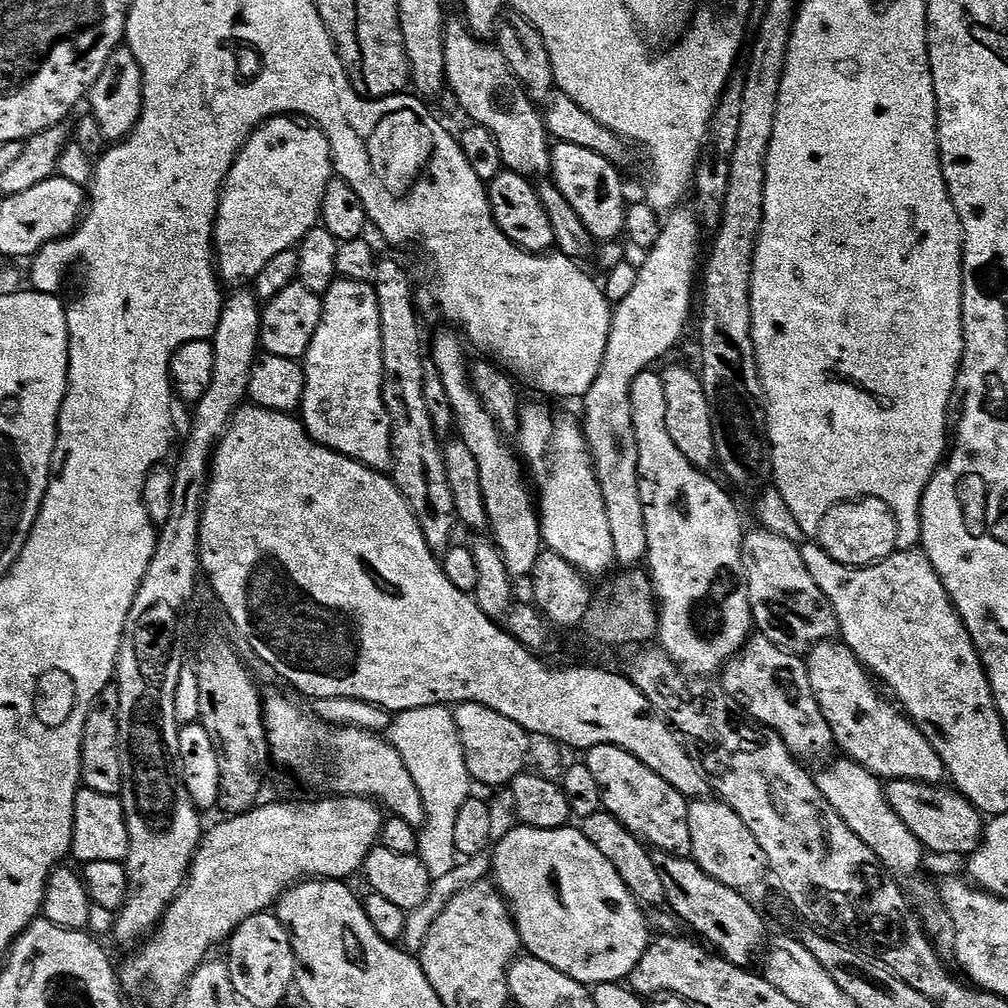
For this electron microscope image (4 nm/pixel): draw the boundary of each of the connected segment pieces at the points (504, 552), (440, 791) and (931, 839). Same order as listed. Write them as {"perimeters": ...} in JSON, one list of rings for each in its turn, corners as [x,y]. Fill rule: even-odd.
{"perimeters":[[[[455,331],[452,332],[440,332],[433,338],[430,358],[446,385],[446,395],[450,398],[454,417],[455,435],[466,442],[470,454],[474,454],[474,459],[478,462],[478,478],[482,482],[482,498],[488,515],[490,539],[499,550],[509,575],[513,578],[528,578],[534,570],[534,562],[538,562],[538,554],[545,547],[544,536],[540,533],[540,513],[534,503],[533,493],[531,496],[524,485],[524,472],[520,469],[519,458],[504,441],[507,440],[505,433],[501,432],[500,425],[485,410],[480,395],[472,389],[470,359],[464,353],[465,341]]],[[[448,706],[439,708],[419,708],[401,712],[395,717],[392,729],[386,732],[387,739],[400,751],[410,778],[418,786],[424,803],[424,826],[420,833],[420,861],[432,875],[432,879],[443,878],[458,863],[458,853],[454,846],[454,825],[458,822],[458,810],[462,802],[470,799],[474,781],[467,772],[464,761],[463,744],[455,726],[453,709]]],[[[890,780],[883,785],[894,814],[902,820],[929,853],[967,858],[980,845],[986,827],[985,817],[968,799],[951,787],[923,784],[917,780]]]]}

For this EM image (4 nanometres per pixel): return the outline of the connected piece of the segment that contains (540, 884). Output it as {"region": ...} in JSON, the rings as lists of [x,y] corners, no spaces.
{"region":[[[515,826],[504,838],[494,844],[490,855],[492,857],[491,879],[508,904],[509,913],[516,924],[516,932],[520,936],[520,943],[527,955],[538,958],[542,962],[550,962],[550,966],[554,966],[554,970],[562,970],[562,974],[574,978],[580,984],[595,986],[627,981],[629,974],[634,970],[634,966],[638,966],[642,954],[646,954],[648,949],[650,920],[647,915],[644,917],[645,909],[632,897],[626,882],[622,882],[622,878],[618,878],[618,870],[614,870],[614,865],[592,845],[590,838],[586,838],[586,834],[580,832],[579,827],[565,826],[554,830],[542,830],[541,828]]]}

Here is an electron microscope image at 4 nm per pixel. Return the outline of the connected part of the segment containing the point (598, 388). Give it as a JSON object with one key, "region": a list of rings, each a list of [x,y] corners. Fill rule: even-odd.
{"region":[[[679,206],[673,208],[671,212],[663,217],[660,225],[660,233],[658,234],[658,242],[654,242],[652,248],[647,249],[644,261],[639,261],[636,273],[638,274],[638,282],[634,282],[633,292],[626,298],[622,298],[622,302],[615,305],[612,313],[612,325],[610,326],[610,338],[606,342],[606,354],[602,358],[602,366],[598,370],[598,378],[594,378],[594,386],[590,386],[590,390],[582,398],[584,404],[584,420],[582,419],[582,427],[584,429],[584,437],[588,443],[588,452],[592,456],[592,466],[596,469],[596,481],[602,490],[602,498],[606,502],[606,522],[610,524],[610,538],[614,540],[614,554],[616,555],[616,564],[624,570],[636,570],[645,563],[648,555],[648,543],[646,542],[646,522],[642,514],[642,498],[640,497],[640,475],[638,474],[638,438],[634,434],[634,414],[630,406],[630,390],[634,386],[634,378],[638,378],[638,374],[649,371],[653,367],[655,360],[660,360],[680,339],[684,336],[684,327],[688,324],[688,315],[693,315],[694,312],[694,292],[692,296],[692,287],[697,287],[698,284],[698,265],[702,260],[702,248],[700,252],[700,232],[702,233],[702,225],[691,207]]]}

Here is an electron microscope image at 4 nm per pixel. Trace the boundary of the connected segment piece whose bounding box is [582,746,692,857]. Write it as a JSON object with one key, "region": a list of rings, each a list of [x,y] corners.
{"region":[[[622,746],[589,748],[583,753],[582,763],[598,782],[603,811],[618,818],[618,822],[643,840],[649,849],[668,852],[672,856],[691,857],[689,797],[674,790],[666,778],[658,778],[658,774],[654,774],[646,762],[634,758],[634,754],[630,754],[630,750],[622,750]]]}

